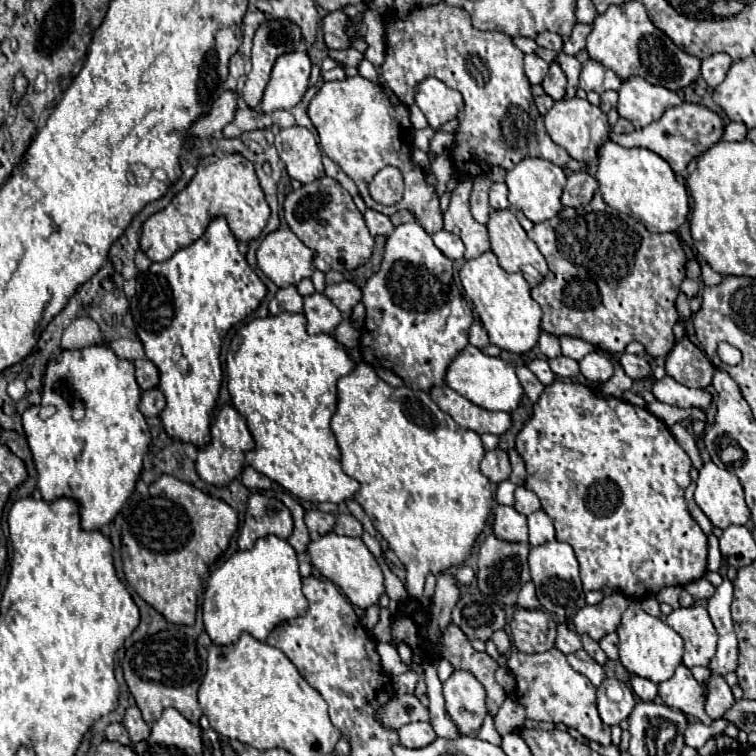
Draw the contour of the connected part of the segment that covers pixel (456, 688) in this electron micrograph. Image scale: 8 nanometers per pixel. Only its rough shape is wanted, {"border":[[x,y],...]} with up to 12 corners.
{"border":[[467,671],[442,684],[445,711],[461,735],[481,729],[485,689]]}

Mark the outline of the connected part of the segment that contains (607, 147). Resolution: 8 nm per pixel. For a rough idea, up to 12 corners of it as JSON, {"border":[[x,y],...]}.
{"border":[[605,141],[603,201],[653,233],[677,231],[687,189],[649,149]]}

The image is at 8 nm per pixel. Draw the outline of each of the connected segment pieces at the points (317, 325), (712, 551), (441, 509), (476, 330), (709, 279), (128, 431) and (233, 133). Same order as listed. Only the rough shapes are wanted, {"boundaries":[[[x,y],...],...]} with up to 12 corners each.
{"boundaries":[[[323,295],[303,299],[307,333],[333,333],[343,313]],[[709,535],[709,565],[721,567],[721,551],[715,535]],[[369,363],[331,419],[357,501],[405,565],[471,553],[493,503],[479,433]],[[477,321],[471,325],[469,343],[481,351],[489,345],[487,331]],[[707,263],[701,269],[701,281],[707,287],[721,283],[721,275],[717,275]],[[109,343],[53,355],[21,415],[45,501],[101,529],[151,433],[135,363]],[[237,109],[223,129],[225,137],[265,129],[271,117],[255,109]]]}

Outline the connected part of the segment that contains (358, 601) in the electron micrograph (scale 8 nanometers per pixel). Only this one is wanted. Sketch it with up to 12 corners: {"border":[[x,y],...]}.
{"border":[[325,533],[311,565],[361,609],[379,601],[383,573],[361,539]]}

